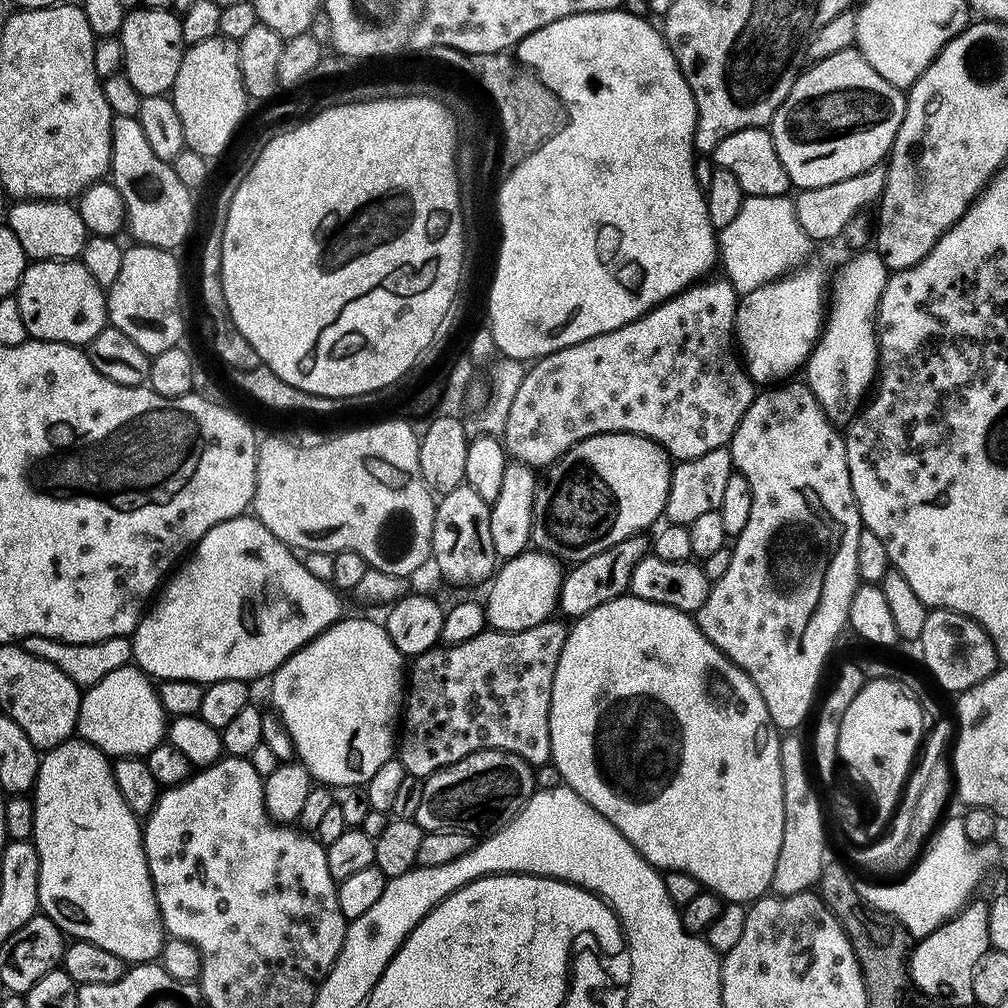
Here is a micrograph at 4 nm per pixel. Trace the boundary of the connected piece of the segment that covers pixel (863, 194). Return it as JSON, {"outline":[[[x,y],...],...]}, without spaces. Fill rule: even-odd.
{"outline":[[[868,166],[865,172],[856,172],[853,176],[844,176],[841,180],[829,179],[823,184],[804,186],[800,193],[792,200],[792,209],[796,215],[796,222],[812,242],[817,240],[832,240],[843,233],[855,216],[877,203],[884,192],[885,169],[880,166]]]}

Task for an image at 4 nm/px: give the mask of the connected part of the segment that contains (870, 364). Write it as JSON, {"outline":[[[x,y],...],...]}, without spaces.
{"outline":[[[860,250],[853,256],[856,257],[841,266],[836,281],[833,284],[831,281],[826,319],[802,369],[808,389],[828,419],[837,426],[847,425],[856,415],[878,374],[876,307],[880,305],[882,290],[890,275],[890,269],[875,250]]]}

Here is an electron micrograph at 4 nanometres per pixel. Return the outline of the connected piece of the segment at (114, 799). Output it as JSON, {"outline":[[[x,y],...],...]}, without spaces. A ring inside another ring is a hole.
{"outline":[[[69,738],[58,747],[47,749],[40,757],[40,769],[36,779],[32,805],[34,806],[34,830],[32,831],[31,841],[35,844],[40,855],[39,911],[51,918],[61,932],[69,937],[85,940],[94,946],[102,946],[102,950],[110,950],[110,954],[118,954],[118,958],[122,958],[126,962],[155,961],[160,955],[160,949],[164,947],[166,933],[164,925],[160,922],[160,911],[156,905],[156,891],[152,889],[148,859],[144,853],[142,824],[137,816],[132,813],[130,806],[126,806],[126,798],[122,798],[122,794],[118,790],[118,782],[114,782],[109,757],[83,738]]]}

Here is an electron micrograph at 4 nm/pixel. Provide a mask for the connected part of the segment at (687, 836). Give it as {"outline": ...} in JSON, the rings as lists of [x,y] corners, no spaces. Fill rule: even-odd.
{"outline":[[[625,594],[590,610],[584,616],[575,621],[576,625],[571,625],[568,637],[564,643],[562,654],[558,658],[558,670],[554,670],[554,686],[552,687],[552,697],[550,698],[550,750],[552,751],[551,763],[556,764],[560,771],[560,776],[567,787],[576,791],[602,818],[606,818],[612,825],[624,835],[634,846],[634,850],[646,858],[657,870],[667,870],[669,872],[685,872],[695,878],[705,889],[717,892],[724,902],[755,902],[771,889],[774,878],[774,862],[778,862],[778,850],[782,850],[782,826],[784,825],[784,791],[782,790],[782,766],[780,765],[780,742],[781,733],[773,724],[770,714],[766,710],[766,702],[762,702],[762,694],[754,686],[754,682],[749,678],[736,663],[728,656],[718,651],[713,644],[704,637],[695,619],[689,613],[682,610],[674,610],[670,606],[662,606],[658,602],[646,602],[642,598]]]}

